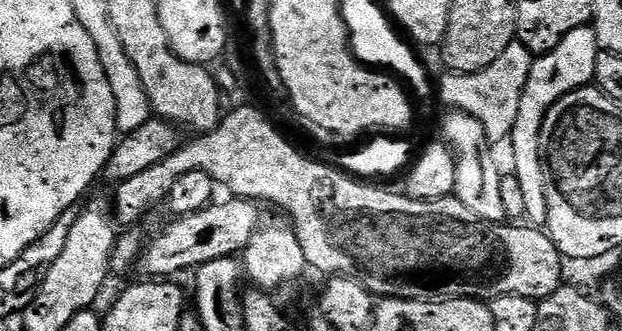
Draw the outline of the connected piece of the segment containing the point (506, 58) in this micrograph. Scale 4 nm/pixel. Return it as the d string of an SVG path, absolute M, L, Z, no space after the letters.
M515 40L511 46L504 48L504 56L488 68L471 74L456 74L446 72L440 86L440 98L450 105L454 112L471 114L480 124L484 124L484 132L489 143L502 143L507 141L516 124L516 112L520 112L520 96L524 92L524 84L528 84L530 69L534 63L535 55L531 54L528 47Z

